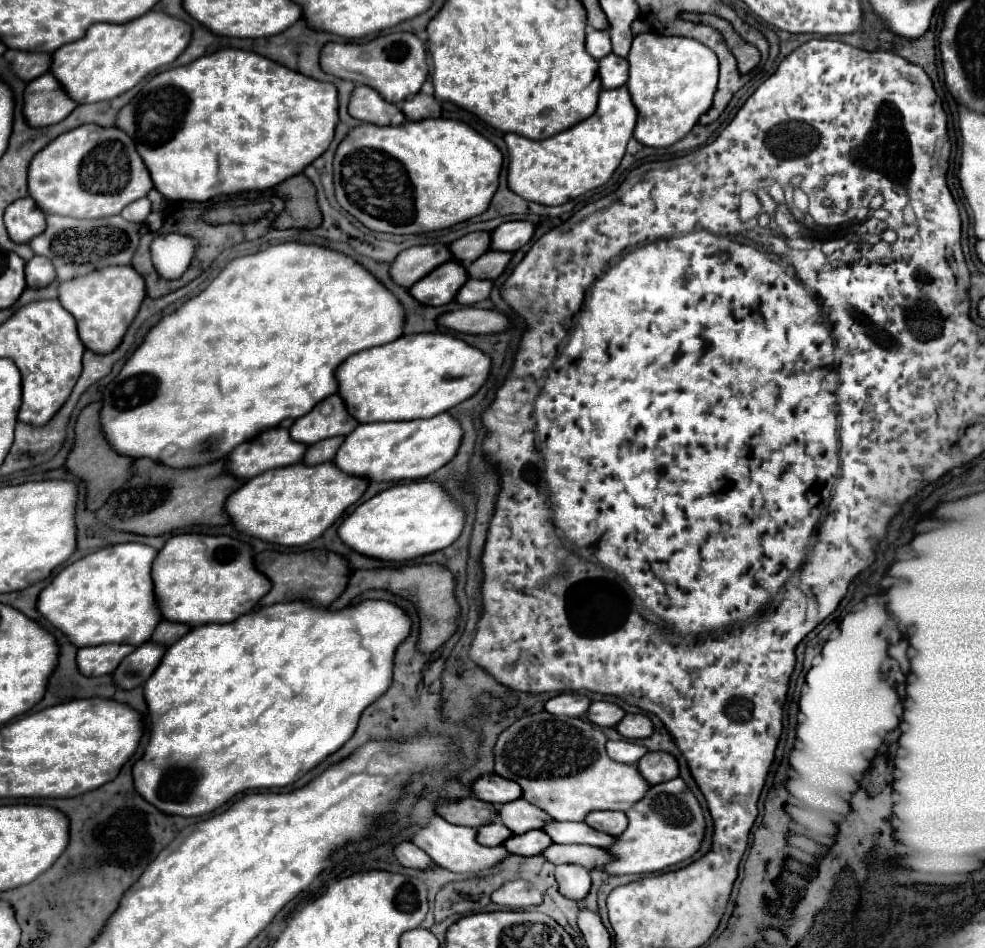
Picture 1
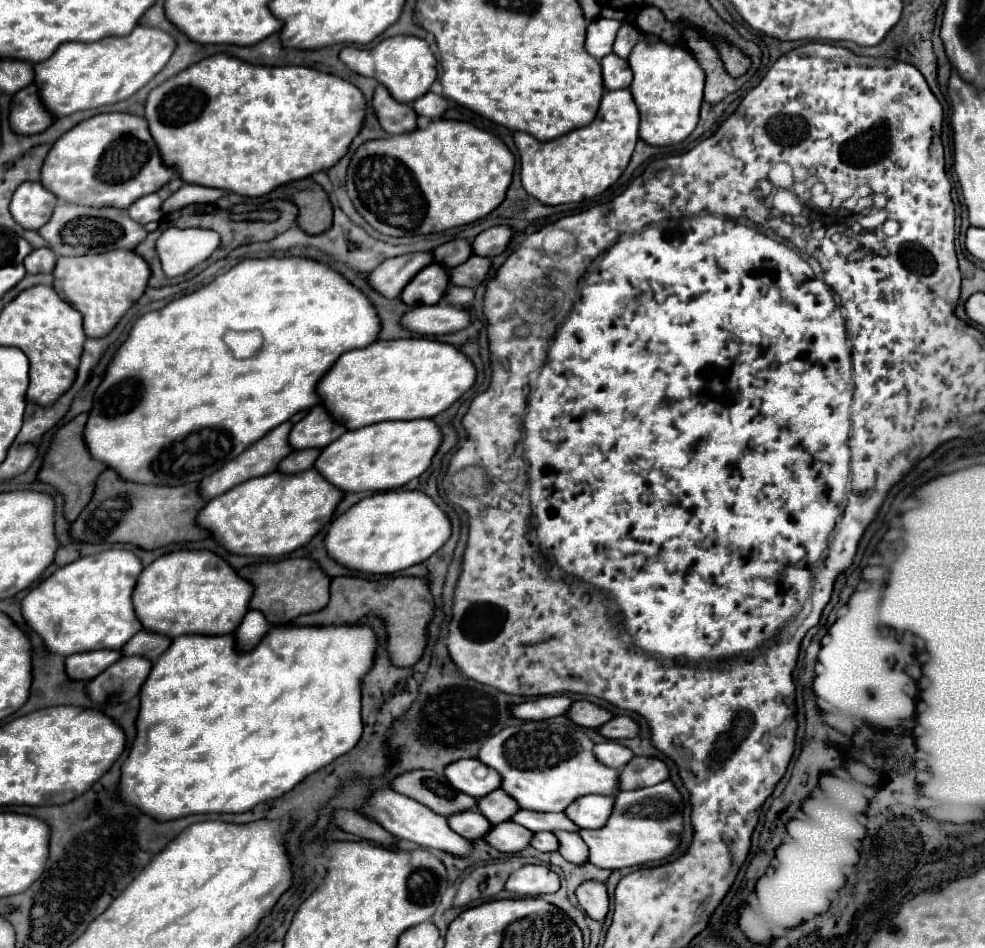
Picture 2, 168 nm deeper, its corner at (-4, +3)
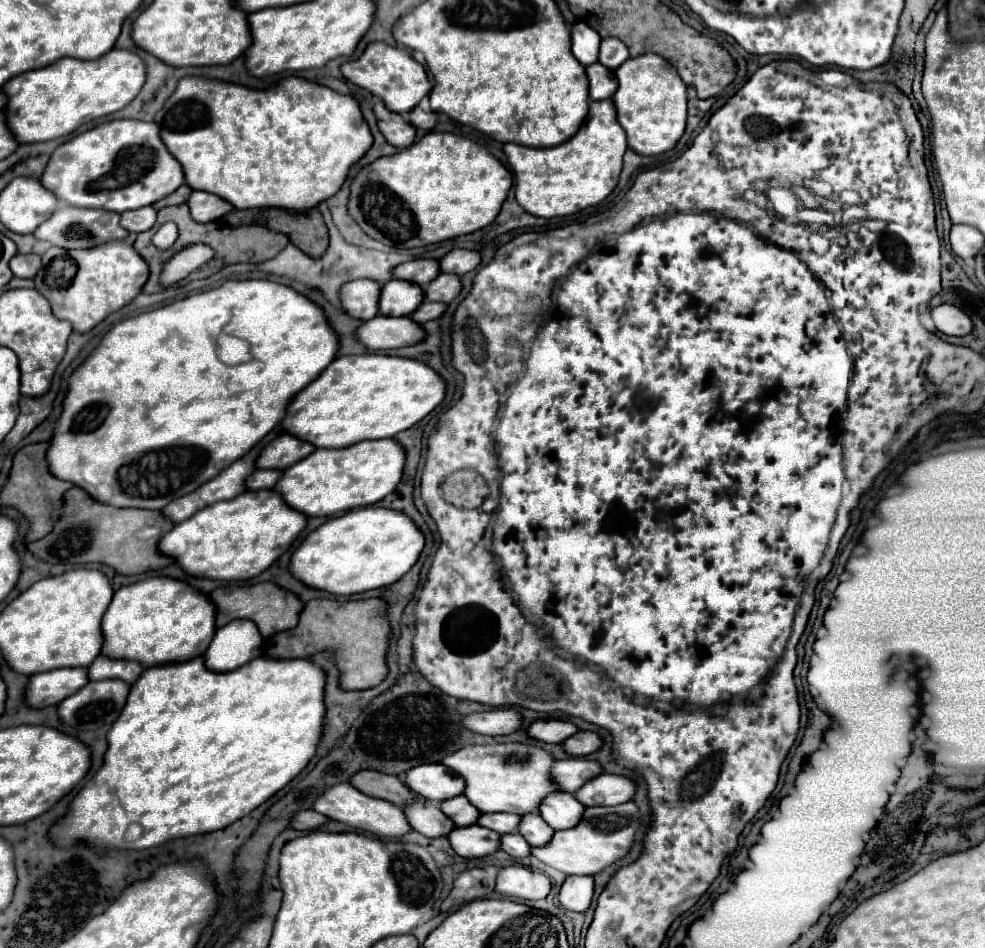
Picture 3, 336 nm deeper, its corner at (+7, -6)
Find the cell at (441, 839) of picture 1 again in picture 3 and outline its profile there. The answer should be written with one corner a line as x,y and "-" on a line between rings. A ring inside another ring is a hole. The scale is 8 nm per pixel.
340,783
340,785
334,785
334,789
330,787
328,791
324,791
324,795
314,803
314,811
322,813
334,821
342,821
342,823
350,825
352,829
374,835
382,841
394,841
394,839
400,839
412,831
412,825
408,823
408,817
402,813
400,807
396,807
388,801
382,801
382,799
368,797
368,795
360,793
350,783

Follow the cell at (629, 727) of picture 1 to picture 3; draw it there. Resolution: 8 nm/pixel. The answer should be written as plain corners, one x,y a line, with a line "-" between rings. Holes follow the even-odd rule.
580,731
574,737
568,737
562,745
570,755
586,757
586,755
598,751
604,745
604,739
594,731

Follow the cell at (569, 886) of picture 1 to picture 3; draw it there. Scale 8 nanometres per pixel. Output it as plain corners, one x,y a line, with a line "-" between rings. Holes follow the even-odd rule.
536,813
524,815
518,831
532,847
548,845
548,841
552,841
552,833
554,833
552,827
548,827
546,821
540,815
536,815

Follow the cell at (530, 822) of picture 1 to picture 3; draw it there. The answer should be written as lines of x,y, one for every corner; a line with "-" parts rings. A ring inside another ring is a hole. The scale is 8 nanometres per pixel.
452,797
452,799
446,799
442,803
442,813
446,817
450,817
458,827
466,827
466,825
476,825
478,817
480,817
480,811
464,797

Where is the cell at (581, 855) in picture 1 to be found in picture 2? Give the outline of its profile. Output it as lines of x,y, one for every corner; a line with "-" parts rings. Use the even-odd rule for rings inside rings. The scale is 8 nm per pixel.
535,832
531,836
531,846
539,852
553,852
557,850
557,840
551,832

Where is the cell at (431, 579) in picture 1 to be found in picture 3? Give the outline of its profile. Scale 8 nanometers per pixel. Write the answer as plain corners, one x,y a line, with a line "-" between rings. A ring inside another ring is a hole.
312,599
306,603
296,629
276,633
264,641
268,657
308,657
326,647
336,651
336,663
342,671
342,689
370,689
380,685
388,675
388,639
390,639
390,605
384,599
358,599
338,603
334,599

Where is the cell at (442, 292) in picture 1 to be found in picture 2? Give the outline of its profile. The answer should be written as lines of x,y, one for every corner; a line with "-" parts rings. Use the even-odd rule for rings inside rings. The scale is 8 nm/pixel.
429,264
427,268
419,270
415,274
415,278
403,288
401,300
407,306
435,304
435,302
441,300
447,286
449,286
449,280
447,280
447,274
445,274
443,266

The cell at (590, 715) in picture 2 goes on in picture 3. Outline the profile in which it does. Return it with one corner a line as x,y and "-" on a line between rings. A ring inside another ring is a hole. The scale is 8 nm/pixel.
538,719
528,727
528,735
544,743
564,743
568,737
576,735
578,731
580,729
574,723
562,719

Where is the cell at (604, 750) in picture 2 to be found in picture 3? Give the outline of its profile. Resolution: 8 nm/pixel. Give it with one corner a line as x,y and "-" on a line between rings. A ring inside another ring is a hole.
570,757
566,761
556,761
552,767
554,783
568,793
576,793
576,789
580,789
584,781
590,781
600,773
602,773
602,765
586,757

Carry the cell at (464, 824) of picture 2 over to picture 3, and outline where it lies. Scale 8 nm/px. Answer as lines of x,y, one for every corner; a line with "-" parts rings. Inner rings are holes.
412,801
412,805
408,805
404,809
404,813
408,815
408,821
410,825
426,835
426,837
432,837
432,839
438,839
438,837
446,837
456,825
452,825
452,821
448,821
448,817
436,807
432,805
432,801

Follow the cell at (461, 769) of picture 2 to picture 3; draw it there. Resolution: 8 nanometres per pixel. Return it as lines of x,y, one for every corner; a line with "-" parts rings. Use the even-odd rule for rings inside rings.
432,763
420,765
406,773
406,785
414,789
424,799
444,801
448,797
458,797
464,793
464,779
456,777
446,765

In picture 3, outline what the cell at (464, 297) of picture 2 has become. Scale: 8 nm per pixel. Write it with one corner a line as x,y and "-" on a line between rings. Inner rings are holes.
424,301
416,313
412,313
412,319
416,323
426,323
430,319
438,319
442,313
446,311
446,305
444,303
434,303
434,301

